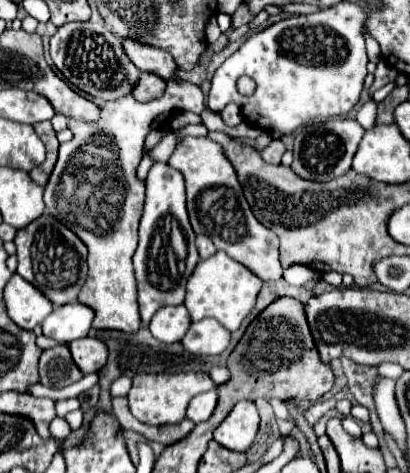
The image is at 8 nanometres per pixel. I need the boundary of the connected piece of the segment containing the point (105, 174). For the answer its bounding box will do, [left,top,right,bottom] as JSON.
[44,80,202,332]

